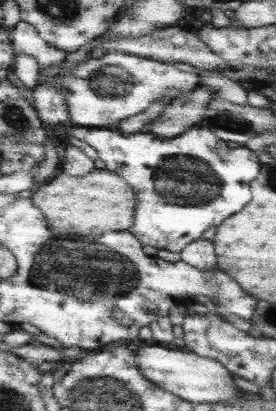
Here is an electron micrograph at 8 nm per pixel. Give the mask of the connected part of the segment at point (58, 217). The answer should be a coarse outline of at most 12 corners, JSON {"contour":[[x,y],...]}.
{"contour":[[57,170],[31,191],[53,235],[131,227],[121,177]]}

